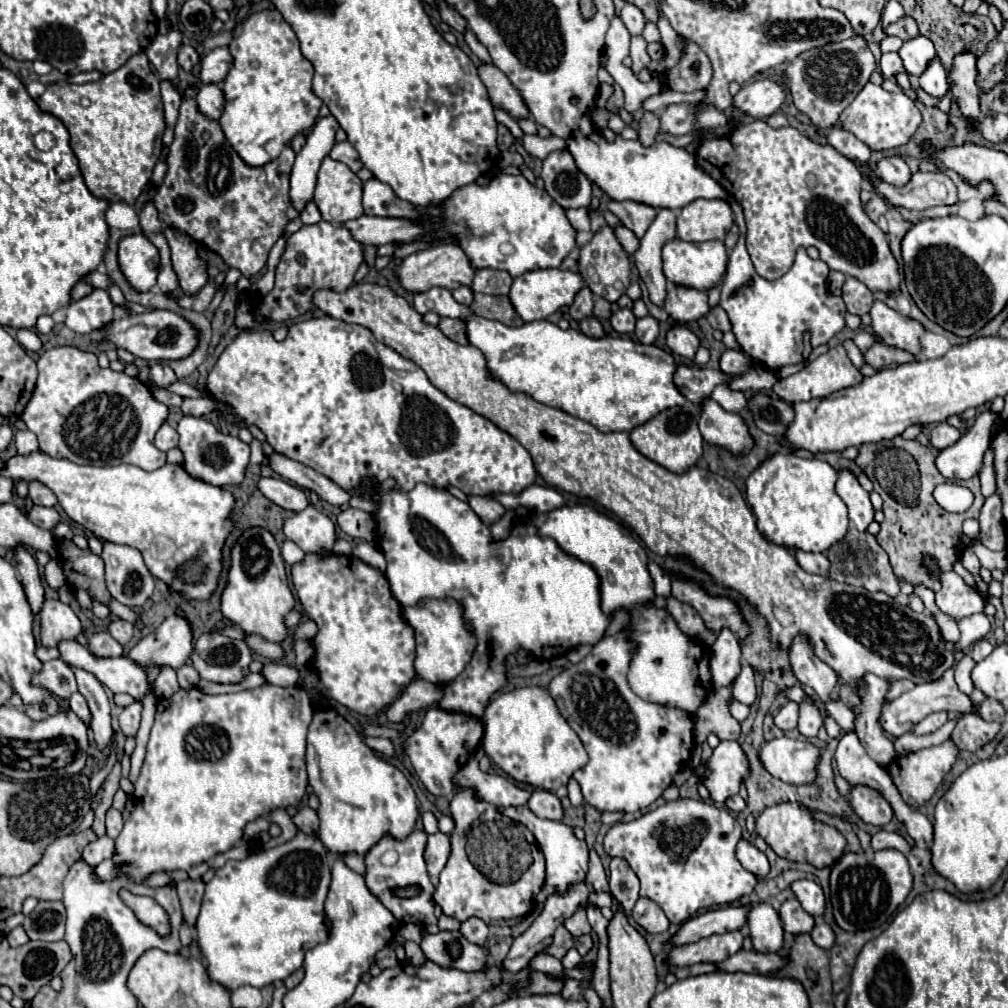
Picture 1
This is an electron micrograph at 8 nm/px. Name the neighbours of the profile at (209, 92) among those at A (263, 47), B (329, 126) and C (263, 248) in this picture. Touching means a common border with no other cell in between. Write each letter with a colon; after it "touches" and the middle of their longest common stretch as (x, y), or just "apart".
A: touches (224, 101)
B: apart
C: touches (199, 108)

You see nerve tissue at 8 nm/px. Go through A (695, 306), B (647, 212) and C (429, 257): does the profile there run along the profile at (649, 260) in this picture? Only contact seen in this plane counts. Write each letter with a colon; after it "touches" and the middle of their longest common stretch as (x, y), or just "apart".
A: touches (665, 293)
B: touches (649, 224)
C: apart

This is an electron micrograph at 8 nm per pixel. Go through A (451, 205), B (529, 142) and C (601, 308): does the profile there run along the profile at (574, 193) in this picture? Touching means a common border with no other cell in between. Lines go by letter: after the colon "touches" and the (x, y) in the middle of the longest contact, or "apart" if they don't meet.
A: touches (553, 200)
B: touches (553, 151)
C: apart

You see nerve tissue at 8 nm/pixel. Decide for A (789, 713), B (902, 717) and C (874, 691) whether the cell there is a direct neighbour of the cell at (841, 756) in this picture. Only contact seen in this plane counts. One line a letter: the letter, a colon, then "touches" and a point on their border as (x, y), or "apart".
A: apart
B: apart
C: touches (866, 751)

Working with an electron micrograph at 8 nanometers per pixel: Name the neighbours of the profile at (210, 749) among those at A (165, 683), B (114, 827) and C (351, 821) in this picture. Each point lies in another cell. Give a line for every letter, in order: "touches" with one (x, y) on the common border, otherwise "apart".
A: touches (170, 695)
B: touches (123, 824)
C: touches (305, 747)

